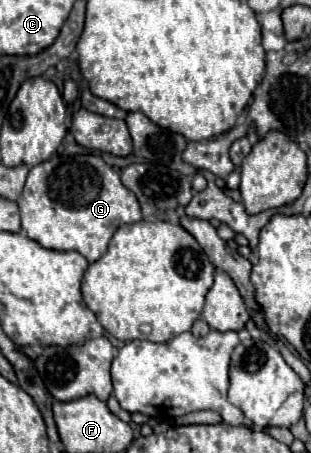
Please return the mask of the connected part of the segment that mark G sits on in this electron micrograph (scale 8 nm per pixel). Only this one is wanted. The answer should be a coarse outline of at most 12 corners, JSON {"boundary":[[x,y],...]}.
{"boundary":[[55,154],[29,170],[25,236],[93,264],[135,194],[101,156]]}

